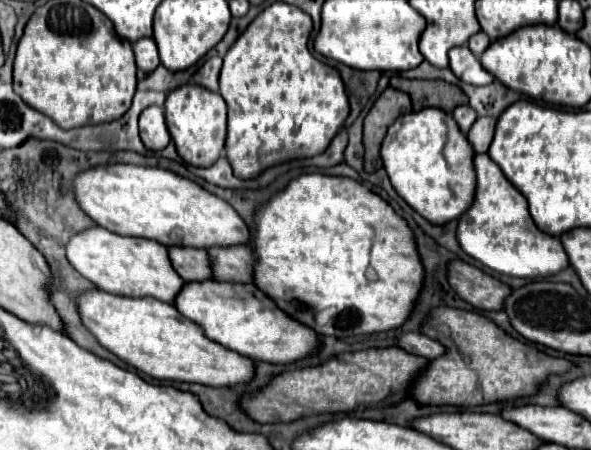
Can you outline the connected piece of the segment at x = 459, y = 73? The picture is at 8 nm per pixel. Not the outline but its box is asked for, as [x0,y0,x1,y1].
[449,46,493,86]

